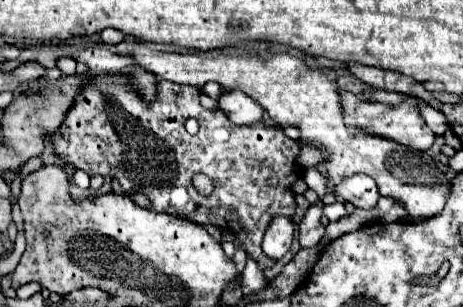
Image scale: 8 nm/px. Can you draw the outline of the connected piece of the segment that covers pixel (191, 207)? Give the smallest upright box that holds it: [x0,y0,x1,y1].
[52,74,300,270]

